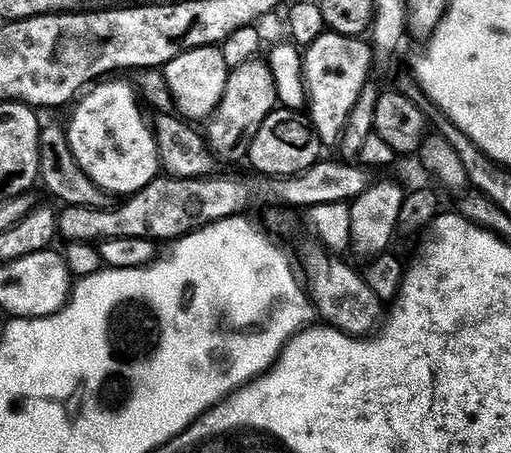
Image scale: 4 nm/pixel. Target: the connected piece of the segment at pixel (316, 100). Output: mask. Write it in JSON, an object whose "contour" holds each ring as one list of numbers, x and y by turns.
{"contour":[[328,30,313,44,305,47,302,55,308,91,307,119,312,129,319,134,321,145,339,145,362,88,370,83,371,76,368,75,374,69,371,43,364,38,342,37]]}

